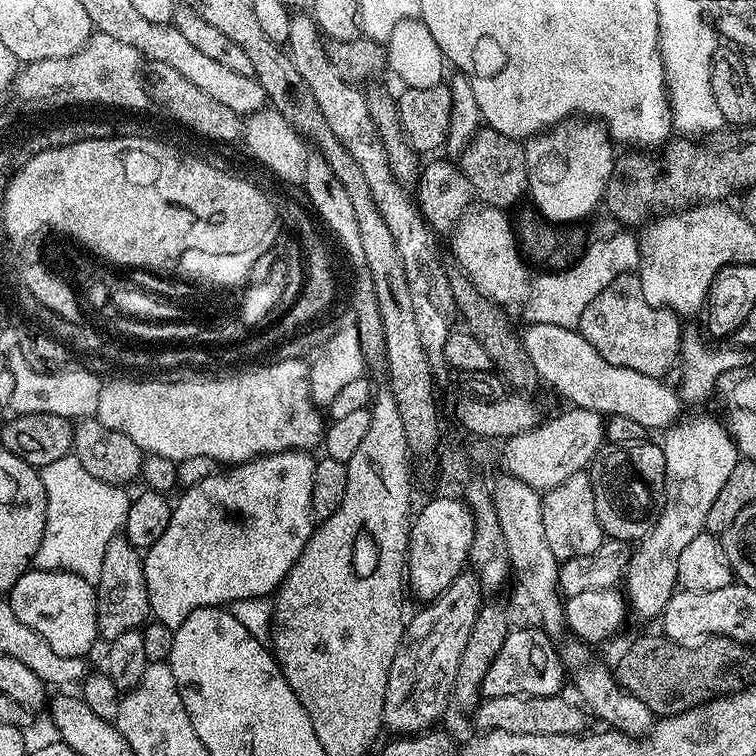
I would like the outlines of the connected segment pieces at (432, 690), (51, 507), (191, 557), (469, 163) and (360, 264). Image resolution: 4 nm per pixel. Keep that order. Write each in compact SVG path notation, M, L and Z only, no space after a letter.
M461 573L443 592L433 601L429 601L422 610L418 611L405 623L404 636L398 653L391 662L390 673L387 675L388 697L384 700L384 724L392 734L416 734L421 730L433 727L432 720L436 720L444 712L444 702L453 693L454 681L457 678L458 664L462 653L473 632L474 622L482 606L482 589L479 579L470 573Z
M75 454L62 457L58 462L39 469L43 495L46 497L44 537L35 567L42 572L72 572L85 578L99 577L104 551L113 543L115 532L121 531L128 516L130 496L123 487L107 484L94 474L86 474L82 462Z
M293 450L287 453L269 454L255 460L245 461L229 467L227 470L217 470L211 476L202 478L194 486L183 489L179 494L180 501L175 501L172 509L172 517L166 526L166 534L154 542L152 548L143 553L142 563L144 566L144 588L148 591L150 612L159 623L175 630L194 610L199 608L211 608L213 606L231 606L236 601L267 597L275 593L284 577L294 566L294 562L302 554L306 542L314 531L314 517L312 514L312 491L314 490L314 470L316 460L308 457L309 453L304 450Z
M490 127L477 131L476 135L463 145L464 153L460 156L460 162L458 160L458 168L464 173L467 187L472 189L479 203L508 210L511 204L518 203L523 196L525 199L529 191L530 161L524 157L524 147L521 141L511 140Z
M323 162L313 163L305 172L302 191L307 196L307 203L312 204L313 210L324 219L325 226L336 235L337 242L344 247L349 262L358 268L356 281L352 284L352 320L356 323L357 336L355 336L355 339L358 341L358 349L365 365L383 365L385 363L386 338L382 326L382 314L378 310L378 298L374 294L374 282L370 278L370 270L364 267L366 254L362 254L362 241L358 234L358 222L354 219L354 210L350 198L346 195L342 182L338 182L338 178L334 178L330 166Z

